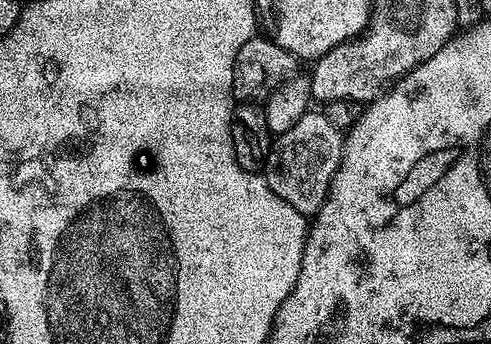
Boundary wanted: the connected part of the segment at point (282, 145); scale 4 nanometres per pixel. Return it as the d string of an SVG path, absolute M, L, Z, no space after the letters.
M310 110L291 126L283 135L276 137L265 154L263 175L267 186L287 202L287 206L295 206L299 214L306 218L316 216L317 211L329 193L333 176L341 162L341 145L343 134L331 122L327 122L324 111Z

